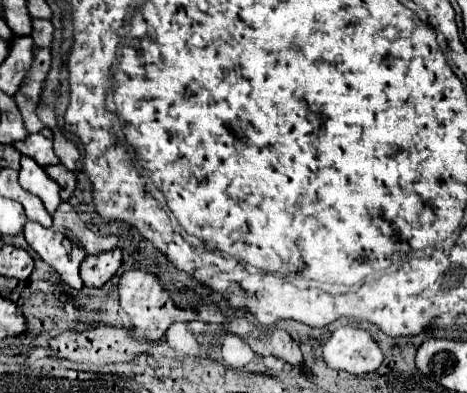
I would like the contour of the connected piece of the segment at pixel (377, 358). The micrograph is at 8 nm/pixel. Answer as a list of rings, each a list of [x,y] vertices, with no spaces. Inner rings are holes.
[[[345,325],[333,331],[323,345],[323,361],[335,371],[363,375],[383,363],[383,351],[367,331]]]

